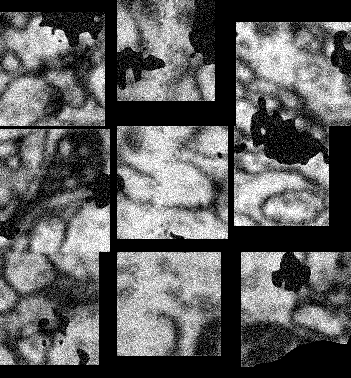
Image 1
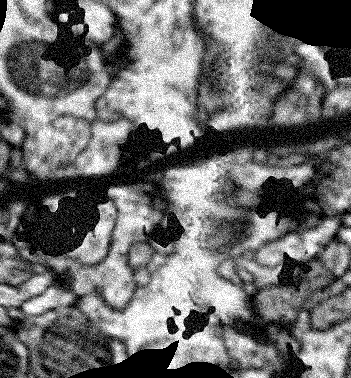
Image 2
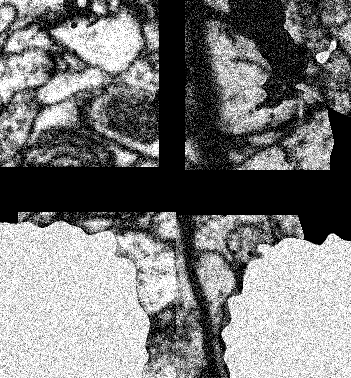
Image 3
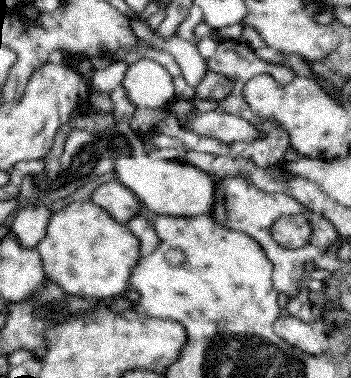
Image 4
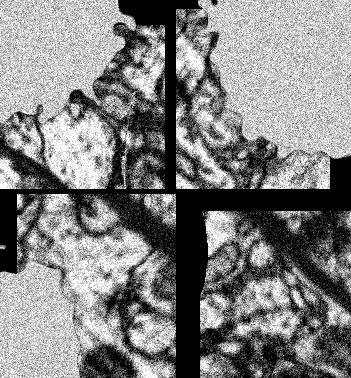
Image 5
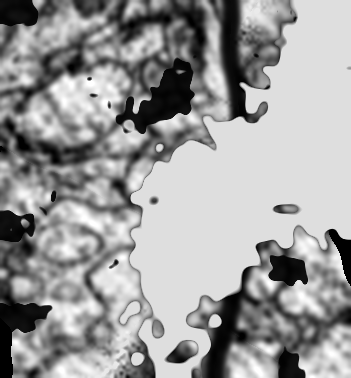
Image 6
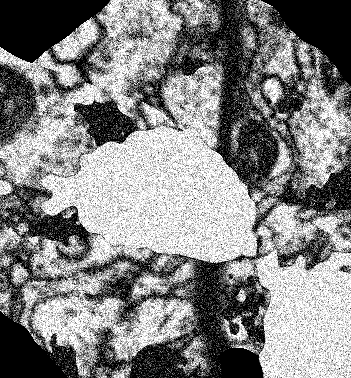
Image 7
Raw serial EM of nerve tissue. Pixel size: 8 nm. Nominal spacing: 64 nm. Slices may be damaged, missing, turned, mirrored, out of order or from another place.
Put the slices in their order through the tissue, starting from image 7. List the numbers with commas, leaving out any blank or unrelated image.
7, 4, 1, 6, 3, 5, 2

